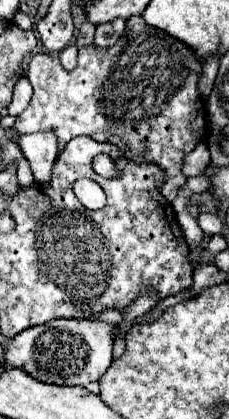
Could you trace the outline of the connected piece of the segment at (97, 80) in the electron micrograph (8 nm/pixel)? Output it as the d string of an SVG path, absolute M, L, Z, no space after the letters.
M132 16L126 20L124 36L114 46L80 48L78 64L70 72L64 70L56 54L36 54L26 76L34 94L28 108L16 116L16 132L54 130L60 150L82 134L122 148L128 148L124 136L146 136L150 144L142 154L136 154L136 160L152 162L166 170L162 194L168 202L174 202L188 180L182 172L182 160L206 138L204 102L198 96L200 72L202 60L190 46L148 26L142 16Z

